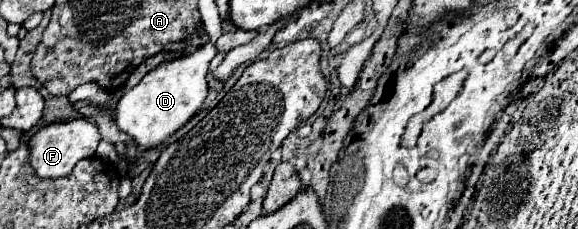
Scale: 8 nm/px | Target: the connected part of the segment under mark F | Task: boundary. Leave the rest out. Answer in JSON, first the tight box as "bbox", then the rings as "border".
{"bbox":[29,119,101,179],"border":[[[73,119],[73,121],[67,121],[67,123],[43,125],[33,133],[33,137],[29,141],[31,167],[43,179],[45,177],[49,177],[49,179],[65,177],[73,171],[77,161],[89,159],[89,157],[95,155],[99,141],[101,141],[101,133],[99,133],[95,121],[91,121],[91,119]]]}

